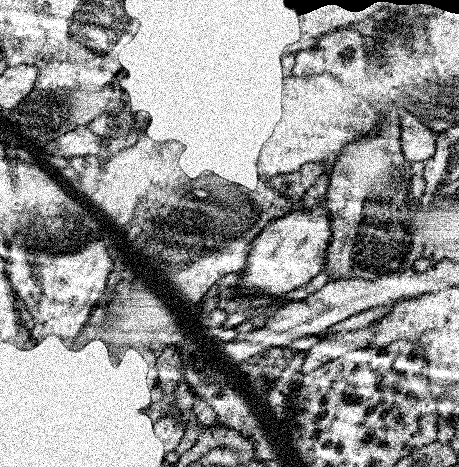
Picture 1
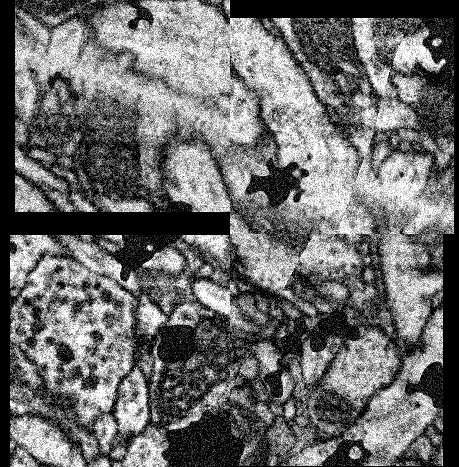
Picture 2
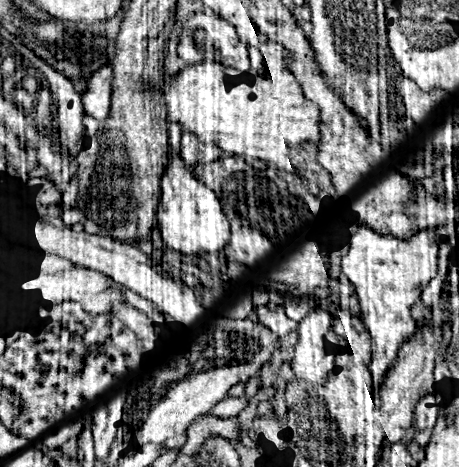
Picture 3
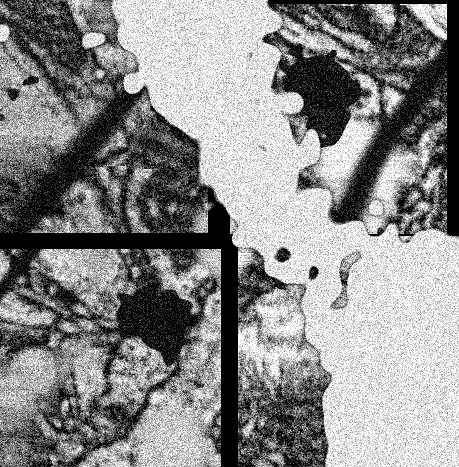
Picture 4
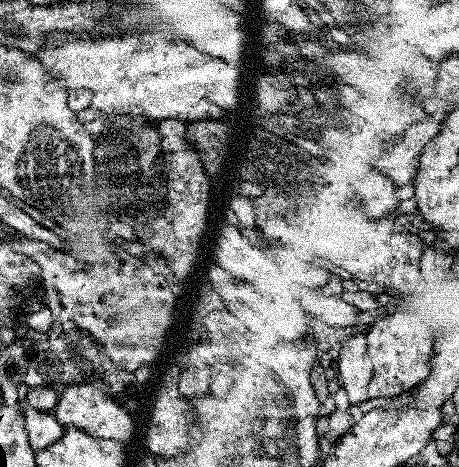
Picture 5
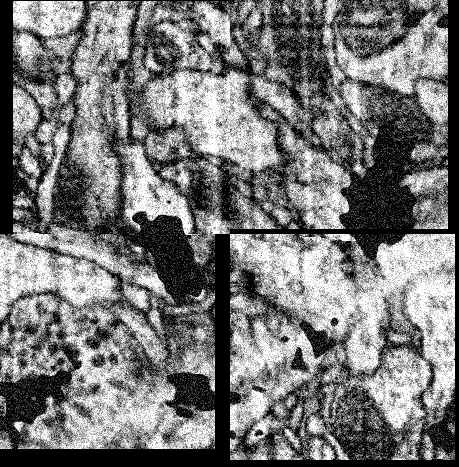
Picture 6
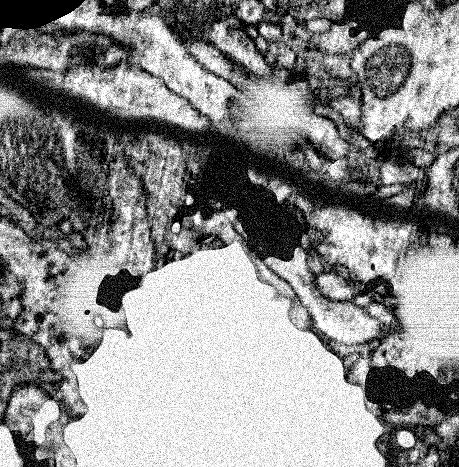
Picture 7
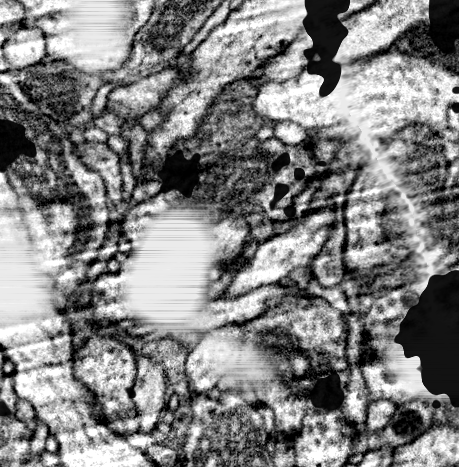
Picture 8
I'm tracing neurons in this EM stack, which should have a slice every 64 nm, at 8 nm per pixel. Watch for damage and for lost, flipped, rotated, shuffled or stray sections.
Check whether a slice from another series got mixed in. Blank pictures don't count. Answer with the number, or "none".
none

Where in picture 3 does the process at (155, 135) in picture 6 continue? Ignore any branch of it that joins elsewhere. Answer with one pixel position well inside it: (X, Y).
(191, 150)

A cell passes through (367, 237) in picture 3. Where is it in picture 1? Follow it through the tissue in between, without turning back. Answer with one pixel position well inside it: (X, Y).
(60, 289)

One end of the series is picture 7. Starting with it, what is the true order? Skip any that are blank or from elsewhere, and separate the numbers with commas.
7, 5, 8, 4, 2, 1, 3, 6

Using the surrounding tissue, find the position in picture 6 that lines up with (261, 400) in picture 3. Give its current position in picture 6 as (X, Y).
(312, 413)

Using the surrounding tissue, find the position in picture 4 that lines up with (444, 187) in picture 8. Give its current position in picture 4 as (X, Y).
(284, 409)

